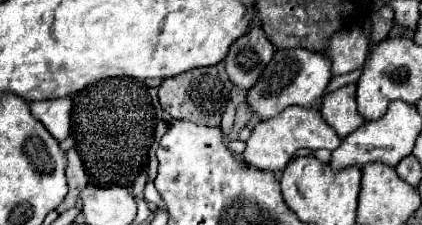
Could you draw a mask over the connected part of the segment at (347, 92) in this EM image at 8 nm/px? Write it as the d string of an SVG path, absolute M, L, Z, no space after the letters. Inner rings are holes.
M346 85L338 91L326 93L320 115L338 133L338 137L346 137L356 131L364 123L364 117L356 113L356 85Z

